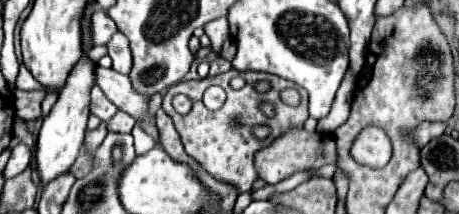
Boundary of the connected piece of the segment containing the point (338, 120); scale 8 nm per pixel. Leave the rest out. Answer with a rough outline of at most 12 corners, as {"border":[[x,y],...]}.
{"border":[[348,72],[318,132],[332,134],[348,120],[354,78]]}

